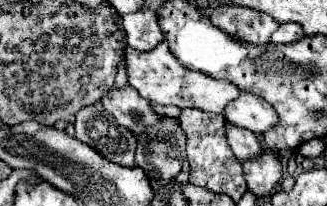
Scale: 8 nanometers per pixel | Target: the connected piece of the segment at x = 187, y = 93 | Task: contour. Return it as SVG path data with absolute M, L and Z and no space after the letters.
M161 42L159 48L153 48L151 52L131 52L127 48L127 76L129 86L133 86L143 98L157 102L157 104L171 104L181 110L185 108L199 108L207 114L223 114L227 104L233 102L239 96L239 88L235 84L225 80L215 80L211 76L203 76L201 72L191 72L189 68L183 68L175 56L169 52L167 42Z

